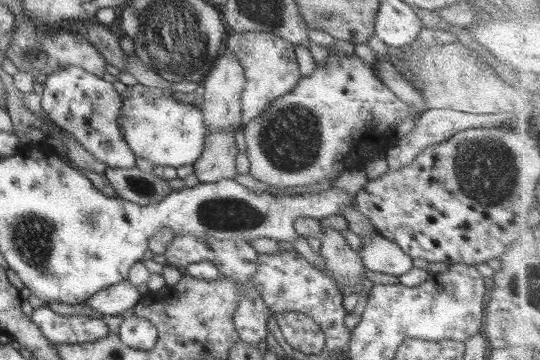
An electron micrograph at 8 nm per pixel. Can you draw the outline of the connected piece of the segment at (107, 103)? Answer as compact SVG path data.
M68 66L49 74L41 95L41 108L56 126L78 140L97 160L111 168L133 168L137 157L125 142L119 128L122 109L120 94L113 87L113 79L99 77L80 66Z

